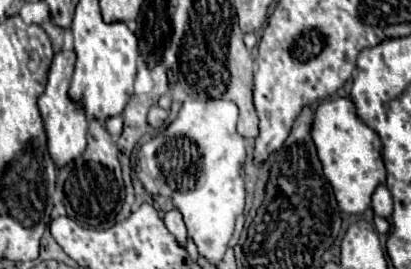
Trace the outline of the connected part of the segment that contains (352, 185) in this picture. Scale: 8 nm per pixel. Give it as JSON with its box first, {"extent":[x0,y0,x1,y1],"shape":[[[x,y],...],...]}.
{"extent":[311,97,385,213],"shape":[[[339,97],[323,101],[313,117],[311,137],[319,159],[323,161],[325,177],[329,179],[337,203],[347,213],[363,213],[371,205],[371,195],[377,185],[385,183],[385,165],[381,159],[381,139],[355,115],[351,99]]]}

